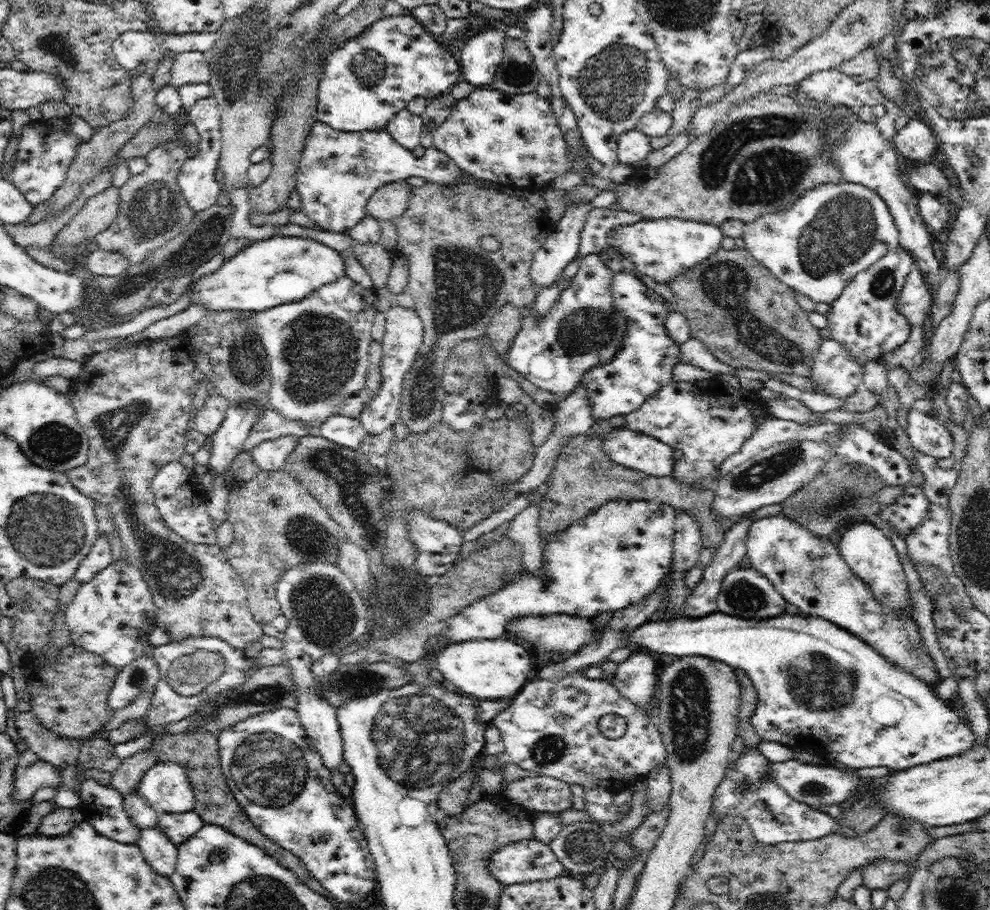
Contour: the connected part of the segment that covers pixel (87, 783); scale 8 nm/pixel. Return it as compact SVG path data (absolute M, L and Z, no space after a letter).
M92 778L84 779L79 796L78 814L84 815L84 821L100 834L124 844L136 843L140 838L141 830L130 821L122 795L112 786L102 786Z

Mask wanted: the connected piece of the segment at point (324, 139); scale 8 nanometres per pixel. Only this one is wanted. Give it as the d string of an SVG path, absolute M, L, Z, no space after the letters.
M316 121L308 135L297 170L296 190L301 197L301 212L324 231L346 233L366 216L366 204L378 188L410 176L421 176L432 183L486 188L483 182L471 180L445 152L434 145L422 157L412 155L384 130L337 131Z

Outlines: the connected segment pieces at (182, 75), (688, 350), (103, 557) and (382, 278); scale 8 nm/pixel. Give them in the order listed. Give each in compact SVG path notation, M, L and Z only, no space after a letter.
M200 51L178 52L173 56L171 66L171 81L176 88L184 84L208 83L211 77L211 68Z
M690 338L680 345L680 361L682 364L690 364L698 369L702 368L708 373L714 374L715 377L720 374L727 376L736 376L737 374L737 369L717 360L700 340L694 338Z
M98 534L90 552L82 559L80 566L75 572L78 583L86 583L92 580L100 570L108 568L112 564L112 553L110 552L110 543L108 543L107 534Z
M380 241L375 243L358 244L353 242L351 256L355 256L366 269L373 282L374 290L387 284L392 268L392 258Z

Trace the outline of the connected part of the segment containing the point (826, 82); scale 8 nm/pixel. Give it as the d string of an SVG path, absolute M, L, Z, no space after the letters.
M837 68L810 74L795 89L820 104L828 103L830 106L844 106L852 110L859 110L865 105L884 105L886 102L876 80L856 82Z

